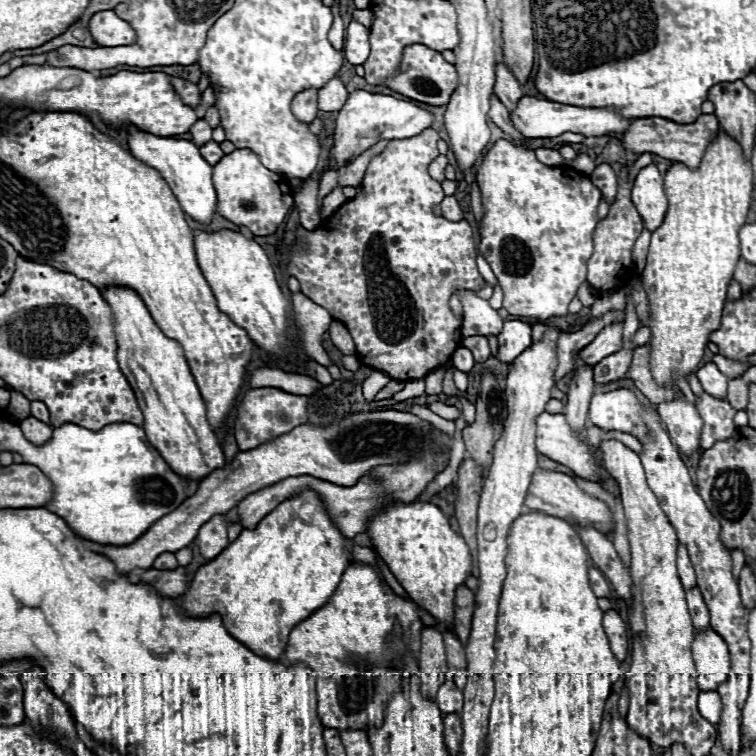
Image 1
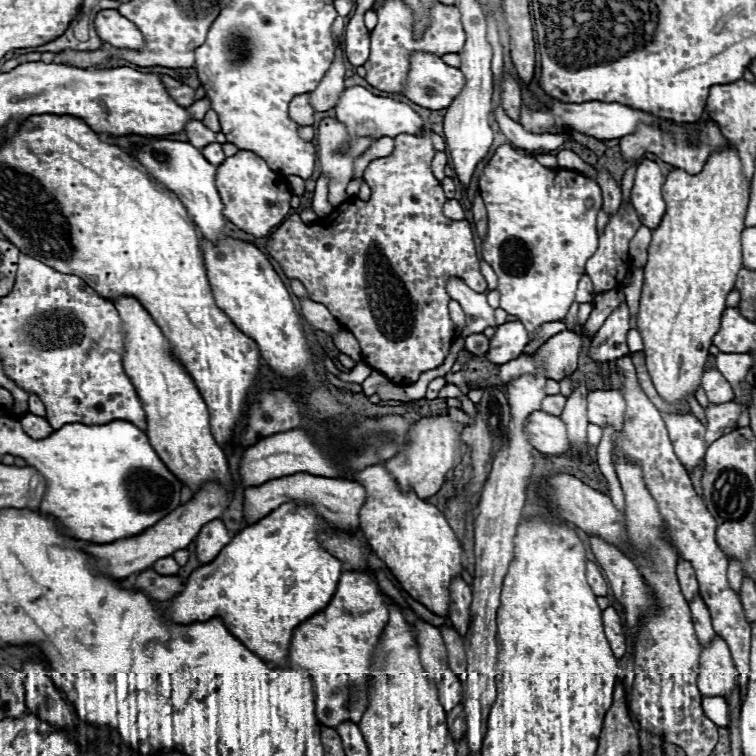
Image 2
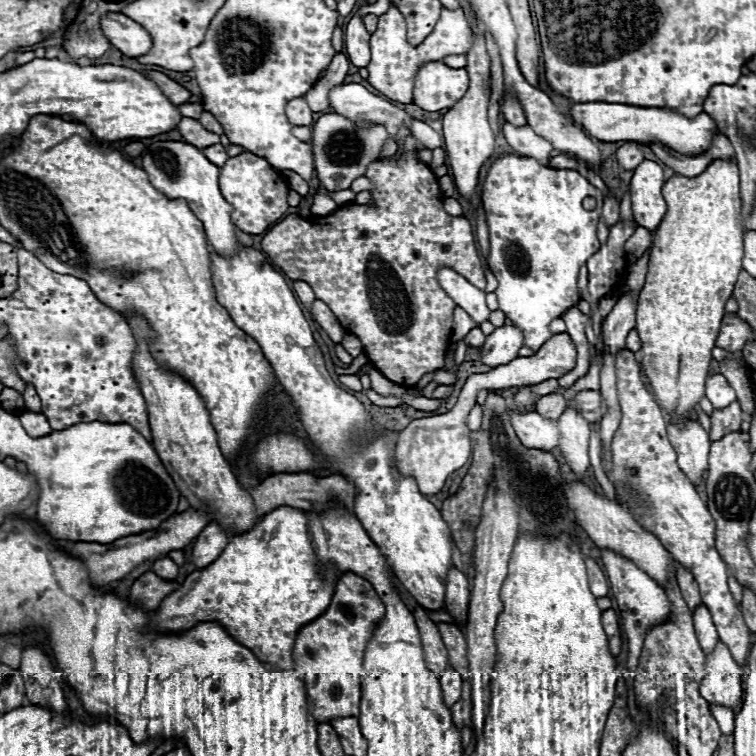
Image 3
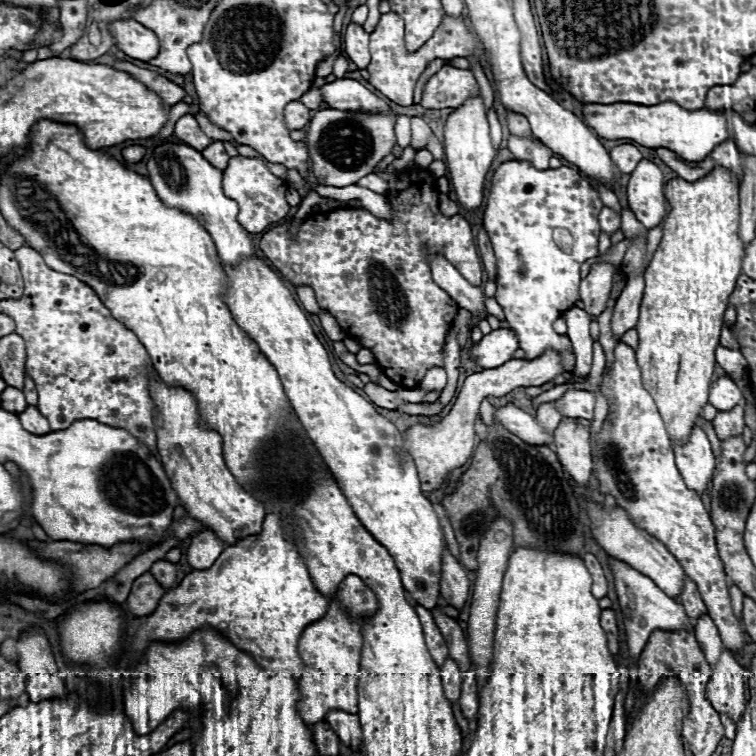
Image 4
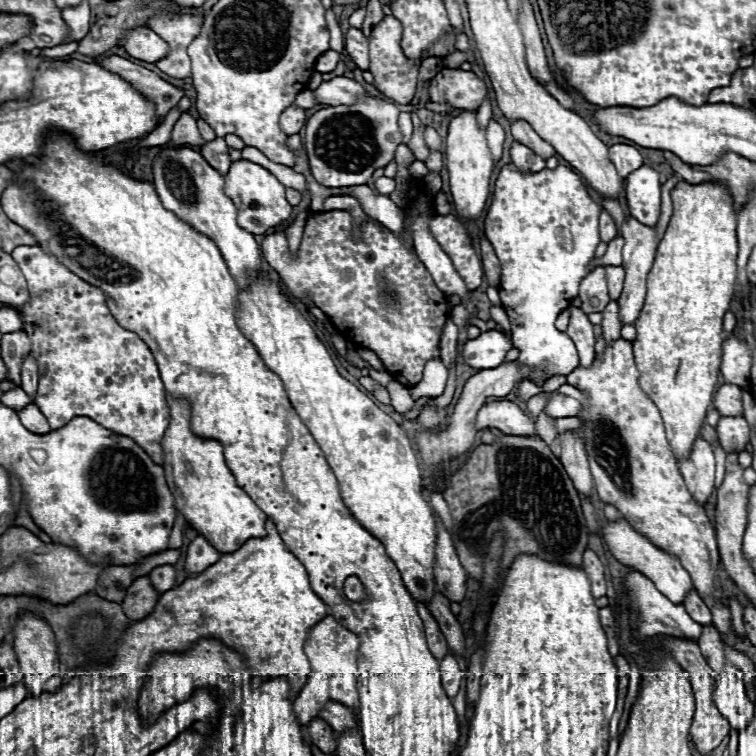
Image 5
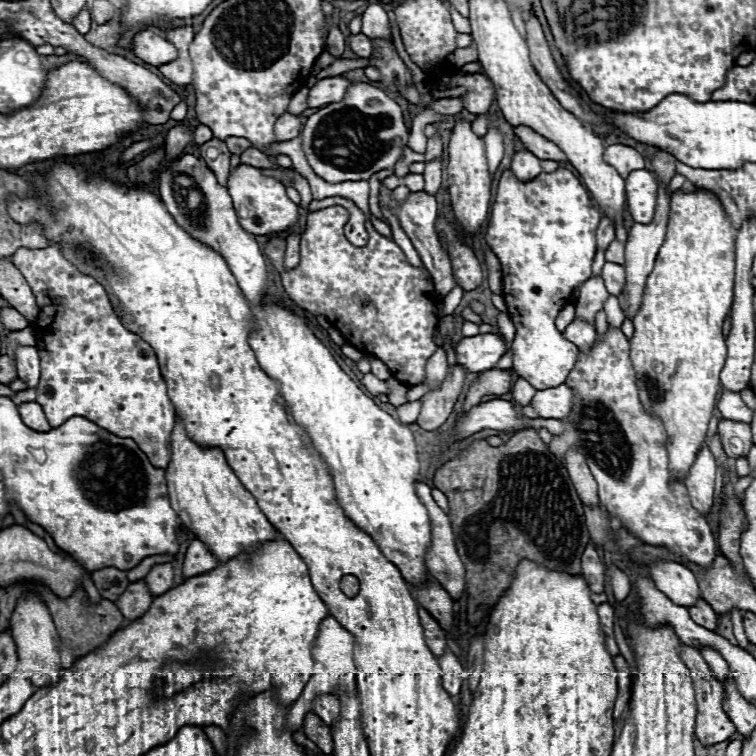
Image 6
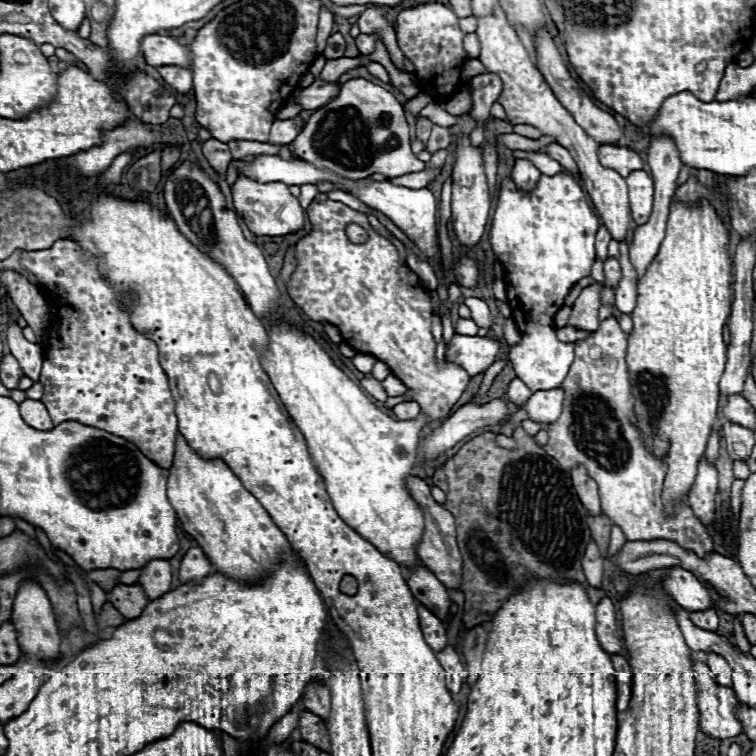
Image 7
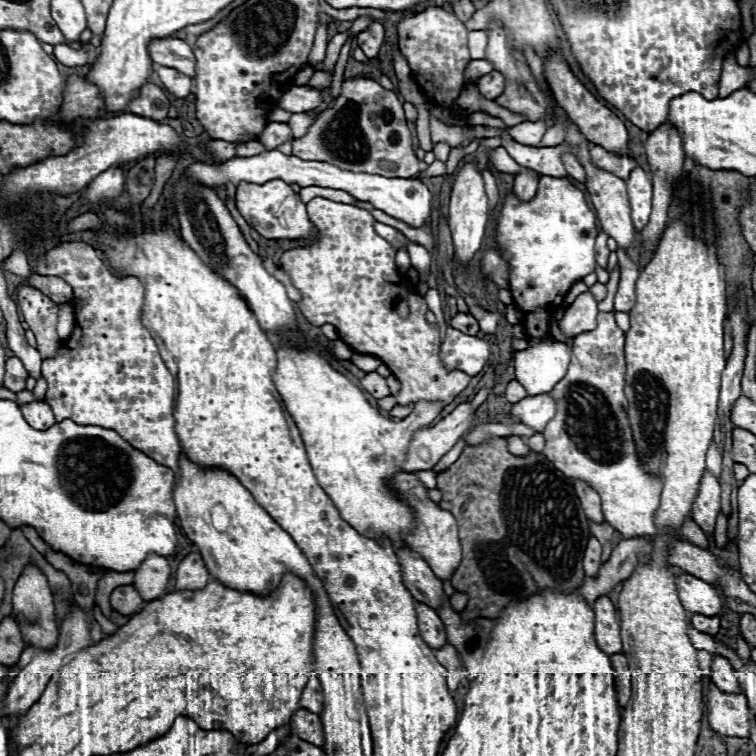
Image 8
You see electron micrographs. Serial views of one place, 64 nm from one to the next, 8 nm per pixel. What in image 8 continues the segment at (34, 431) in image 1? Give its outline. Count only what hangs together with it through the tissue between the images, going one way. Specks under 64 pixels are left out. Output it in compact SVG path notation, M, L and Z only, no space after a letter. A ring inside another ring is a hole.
M28 402L28 404L22 404L20 408L24 414L24 420L36 430L48 430L50 426L56 424L54 414L50 406L46 406L46 402Z

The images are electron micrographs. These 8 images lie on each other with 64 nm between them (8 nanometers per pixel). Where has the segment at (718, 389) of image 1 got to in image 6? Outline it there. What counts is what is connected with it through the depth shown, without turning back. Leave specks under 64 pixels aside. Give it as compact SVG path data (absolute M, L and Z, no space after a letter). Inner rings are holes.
M722 390L722 396L720 396L716 408L718 408L720 416L726 420L738 420L738 422L746 422L746 424L750 424L750 420L752 420L752 412L742 402L740 392Z

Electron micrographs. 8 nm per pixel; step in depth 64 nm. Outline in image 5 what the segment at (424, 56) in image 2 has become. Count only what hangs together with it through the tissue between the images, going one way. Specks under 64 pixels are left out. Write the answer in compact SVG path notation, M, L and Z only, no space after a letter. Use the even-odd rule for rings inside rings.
M444 68L428 86L428 102L450 104L462 110L478 108L486 94L486 84L476 74L460 68Z

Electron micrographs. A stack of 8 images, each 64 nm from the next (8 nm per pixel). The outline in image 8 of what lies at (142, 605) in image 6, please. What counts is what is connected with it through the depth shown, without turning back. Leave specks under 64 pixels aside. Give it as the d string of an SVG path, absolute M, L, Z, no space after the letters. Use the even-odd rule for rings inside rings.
M118 586L118 588L114 588L114 592L110 596L110 604L116 612L120 612L124 616L132 616L132 614L140 612L144 600L140 598L140 594L134 586Z

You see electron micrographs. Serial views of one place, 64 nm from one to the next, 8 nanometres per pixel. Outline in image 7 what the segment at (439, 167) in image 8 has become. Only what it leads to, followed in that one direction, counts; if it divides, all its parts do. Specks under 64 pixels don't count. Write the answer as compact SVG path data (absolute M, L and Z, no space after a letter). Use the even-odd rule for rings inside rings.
M422 170L422 172L412 172L412 174L404 174L404 176L390 178L390 182L396 184L396 186L406 186L406 188L412 186L414 190L418 190L418 188L426 188L432 178L434 178L434 172Z

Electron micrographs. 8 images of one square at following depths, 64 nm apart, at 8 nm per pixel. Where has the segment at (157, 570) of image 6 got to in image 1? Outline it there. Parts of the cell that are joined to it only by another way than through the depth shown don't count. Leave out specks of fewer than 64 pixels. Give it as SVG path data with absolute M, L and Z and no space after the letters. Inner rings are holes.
M164 552L154 560L152 566L158 566L158 570L174 570L174 566L178 566L178 562L172 552Z

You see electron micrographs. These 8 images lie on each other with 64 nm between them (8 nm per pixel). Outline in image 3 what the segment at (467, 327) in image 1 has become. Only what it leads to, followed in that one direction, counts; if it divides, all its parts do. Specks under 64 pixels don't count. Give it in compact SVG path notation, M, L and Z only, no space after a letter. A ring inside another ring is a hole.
M442 268L438 270L438 282L440 286L446 290L446 294L468 312L468 316L476 322L476 328L480 328L482 322L490 320L490 310L486 306L486 294L474 286L470 286L470 282L466 282L466 278L462 278L458 272L450 270L450 268Z

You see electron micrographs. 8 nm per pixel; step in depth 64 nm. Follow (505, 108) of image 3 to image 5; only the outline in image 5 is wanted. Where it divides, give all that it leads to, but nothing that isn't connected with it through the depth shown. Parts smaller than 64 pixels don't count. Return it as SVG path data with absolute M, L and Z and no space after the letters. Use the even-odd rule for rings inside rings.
M514 120L512 122L512 136L514 136L514 140L530 146L536 154L542 154L542 158L556 156L556 150L548 142L544 142L538 134L534 134L532 126L526 120Z

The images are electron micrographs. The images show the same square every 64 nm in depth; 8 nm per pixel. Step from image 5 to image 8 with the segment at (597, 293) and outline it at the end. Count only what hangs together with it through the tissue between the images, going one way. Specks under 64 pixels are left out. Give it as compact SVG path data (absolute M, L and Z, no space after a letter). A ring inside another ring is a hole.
M584 292L566 308L566 316L558 326L566 336L578 336L582 332L596 328L596 316L598 316L598 302L590 292Z

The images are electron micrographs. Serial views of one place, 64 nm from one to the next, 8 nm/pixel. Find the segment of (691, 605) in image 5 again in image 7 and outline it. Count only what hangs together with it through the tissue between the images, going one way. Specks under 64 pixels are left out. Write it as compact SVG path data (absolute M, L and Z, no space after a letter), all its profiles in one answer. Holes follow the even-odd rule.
M714 608L690 612L690 618L698 628L704 628L704 630L716 630L718 628L718 616L716 616Z

